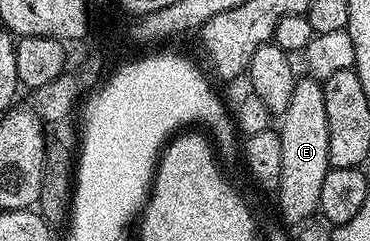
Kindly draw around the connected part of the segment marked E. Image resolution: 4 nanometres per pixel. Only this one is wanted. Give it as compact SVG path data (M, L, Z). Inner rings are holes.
M303 76L293 88L293 100L278 123L281 140L281 180L277 197L278 213L284 223L303 224L312 213L318 211L321 200L321 184L327 171L332 169L329 156L329 116L325 116L325 92L320 79Z

